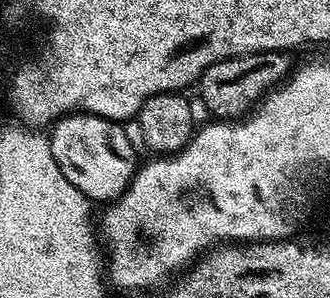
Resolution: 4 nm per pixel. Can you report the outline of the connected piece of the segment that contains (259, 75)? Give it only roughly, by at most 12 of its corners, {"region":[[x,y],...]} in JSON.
{"region":[[284,52],[217,60],[197,95],[222,122],[241,118],[292,71]]}

